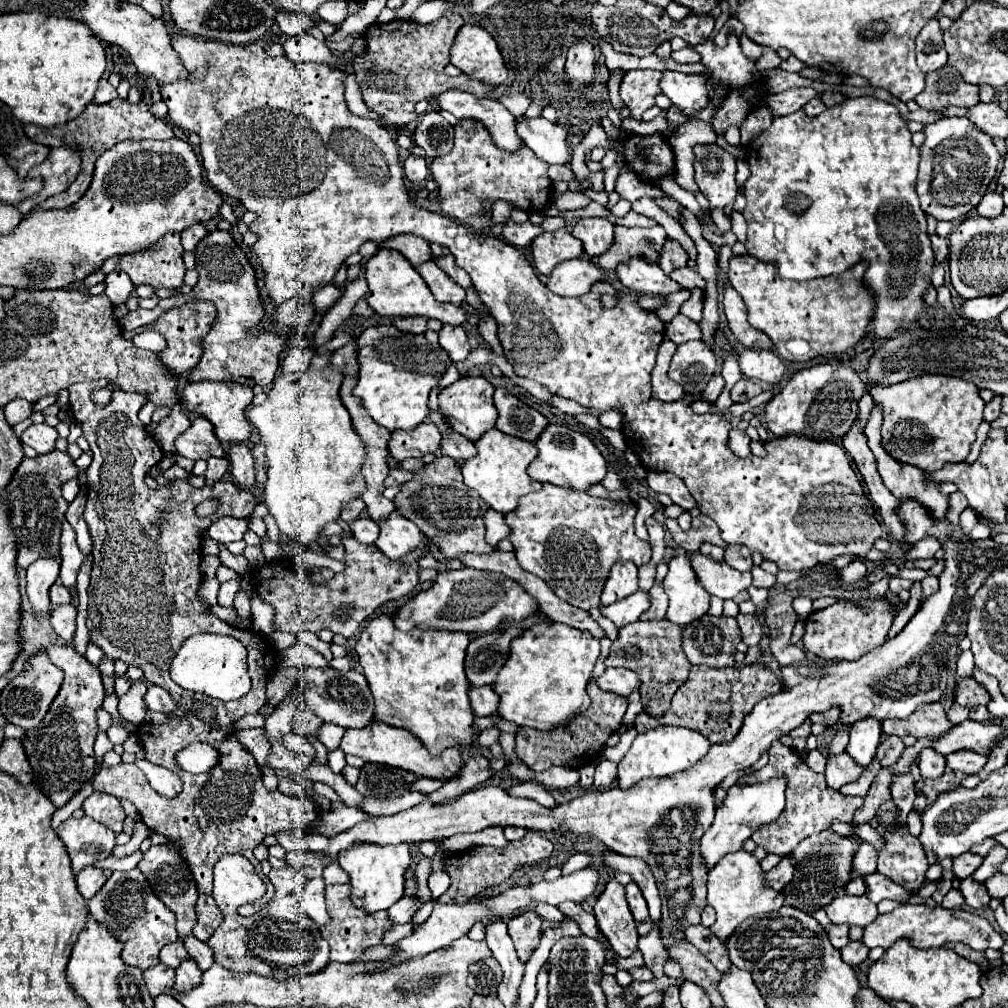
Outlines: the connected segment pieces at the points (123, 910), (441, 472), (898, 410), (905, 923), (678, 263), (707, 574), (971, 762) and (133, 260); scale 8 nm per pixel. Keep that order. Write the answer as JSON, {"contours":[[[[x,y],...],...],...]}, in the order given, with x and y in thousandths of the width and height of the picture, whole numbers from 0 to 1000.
{"contours":[[[[138,862],[114,864],[100,880],[100,884],[88,894],[88,906],[92,906],[96,914],[100,914],[116,932],[124,936],[120,945],[122,953],[138,961],[148,961],[156,957],[158,941],[166,936],[176,934],[174,906],[154,890]]],[[[436,453],[430,459],[422,461],[420,465],[410,469],[410,475],[398,481],[398,487],[390,495],[394,507],[410,517],[441,551],[443,555],[455,555],[459,549],[485,549],[487,543],[481,539],[481,521],[479,521],[479,507],[483,505],[483,499],[459,479],[459,473],[455,467],[451,467],[451,457],[447,453]]],[[[906,374],[906,378],[896,378],[890,382],[882,384],[864,384],[864,392],[868,398],[876,402],[878,416],[874,424],[876,432],[876,441],[878,445],[894,459],[904,459],[910,461],[916,467],[930,467],[938,459],[947,459],[947,457],[957,457],[963,441],[967,438],[969,424],[975,420],[975,408],[977,408],[977,398],[971,394],[969,382],[961,378],[953,378],[951,374]]],[[[896,896],[888,904],[872,908],[864,918],[858,920],[856,926],[856,936],[866,941],[866,939],[876,939],[882,941],[888,932],[900,930],[908,939],[922,941],[922,939],[936,939],[938,936],[949,936],[955,934],[967,943],[977,943],[977,941],[993,941],[995,939],[995,930],[985,922],[985,918],[975,910],[967,908],[957,902],[938,902],[934,898],[922,900],[922,898],[906,898],[906,896]]],[[[662,237],[662,241],[658,243],[658,249],[656,249],[654,263],[664,273],[664,269],[668,269],[668,267],[680,265],[682,263],[682,257],[684,257],[684,253],[680,251],[680,247],[672,239]]],[[[684,549],[684,555],[688,559],[693,578],[709,592],[727,594],[733,586],[747,580],[747,570],[743,566],[735,568],[723,563],[719,557],[709,557],[695,549]]],[[[963,743],[947,745],[939,749],[939,761],[945,765],[955,765],[955,767],[971,767],[979,759],[979,751],[973,747],[965,747]]],[[[166,231],[156,243],[154,249],[146,247],[142,251],[134,251],[134,253],[124,253],[124,255],[116,255],[116,257],[108,257],[104,259],[104,263],[100,263],[100,269],[104,273],[112,271],[112,269],[124,269],[132,283],[150,283],[150,285],[164,285],[164,287],[178,287],[182,283],[182,275],[184,275],[184,261],[182,261],[182,245],[178,239],[176,231]]]]}

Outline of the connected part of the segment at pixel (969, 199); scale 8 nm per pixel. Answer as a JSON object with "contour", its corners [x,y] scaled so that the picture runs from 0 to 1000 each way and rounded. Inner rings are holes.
{"contour":[[[936,116],[924,124],[918,124],[918,142],[912,146],[912,178],[910,191],[914,197],[914,207],[932,219],[945,219],[967,207],[979,189],[983,178],[989,172],[991,150],[979,132],[973,132],[959,116]],[[938,166],[947,168],[949,174],[939,178]]]}

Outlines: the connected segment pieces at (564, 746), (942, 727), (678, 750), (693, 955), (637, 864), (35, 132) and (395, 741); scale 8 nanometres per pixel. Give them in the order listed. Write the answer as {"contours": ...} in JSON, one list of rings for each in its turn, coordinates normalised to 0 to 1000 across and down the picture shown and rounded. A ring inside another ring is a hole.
{"contours":[[[[588,674],[584,676],[582,686],[586,691],[586,701],[580,707],[572,709],[563,719],[557,719],[549,725],[533,725],[533,723],[519,721],[513,727],[511,745],[521,755],[521,759],[525,759],[529,765],[543,765],[549,759],[576,763],[576,759],[584,759],[584,757],[592,755],[592,751],[600,743],[604,729],[610,727],[612,721],[616,719],[616,713],[618,713],[620,703],[622,703],[622,693],[594,684],[594,680]]],[[[926,697],[926,699],[918,699],[912,701],[904,711],[900,713],[878,713],[876,715],[876,725],[880,729],[906,729],[910,733],[920,731],[920,733],[930,733],[936,731],[938,727],[941,727],[941,723],[945,723],[947,719],[941,715],[938,703],[934,697]]],[[[658,719],[652,723],[646,723],[638,729],[632,729],[628,735],[626,743],[622,749],[614,755],[612,759],[612,779],[614,783],[626,783],[632,779],[632,775],[640,771],[662,771],[668,767],[674,767],[688,757],[691,757],[701,745],[705,737],[691,725],[680,723],[680,721],[668,721],[668,719]]],[[[676,932],[670,934],[666,939],[662,939],[664,947],[678,959],[678,969],[682,973],[688,973],[691,977],[695,977],[701,987],[705,989],[707,999],[717,999],[717,989],[711,983],[711,975],[715,971],[715,965],[711,965],[709,957],[703,955],[689,938],[684,938],[684,934]]],[[[598,844],[596,846],[598,856],[614,866],[624,866],[628,870],[628,874],[634,878],[634,882],[640,888],[640,894],[644,898],[644,906],[646,906],[646,914],[652,914],[656,910],[656,890],[648,872],[648,866],[644,864],[644,860],[632,852],[632,850],[616,850],[608,844]]],[[[114,98],[110,102],[104,102],[104,104],[94,104],[94,102],[88,102],[84,106],[84,110],[66,120],[64,124],[61,126],[55,126],[55,128],[39,128],[35,124],[25,124],[25,134],[35,140],[35,142],[43,142],[43,144],[51,144],[51,146],[61,146],[61,144],[78,144],[78,148],[82,150],[82,168],[78,172],[78,176],[74,178],[72,184],[68,184],[66,189],[63,189],[61,193],[53,193],[53,195],[47,195],[41,203],[33,205],[33,209],[37,207],[63,207],[63,205],[68,205],[72,203],[74,199],[80,197],[80,193],[86,189],[88,182],[90,182],[90,176],[92,176],[92,166],[94,166],[94,160],[100,152],[104,152],[106,148],[110,148],[112,144],[116,144],[118,140],[122,138],[132,138],[132,140],[140,140],[140,138],[158,138],[158,140],[164,140],[164,138],[170,138],[174,134],[174,130],[162,120],[162,118],[156,118],[144,100],[140,100],[138,104],[130,104],[128,100],[124,98]]],[[[370,715],[362,723],[344,723],[340,729],[340,735],[338,735],[338,743],[342,745],[342,749],[354,749],[366,757],[380,757],[380,759],[404,763],[416,771],[430,771],[430,773],[443,771],[443,773],[447,773],[457,763],[455,743],[449,741],[449,743],[443,743],[438,751],[426,751],[426,747],[418,739],[418,735],[414,735],[414,731],[410,731],[406,725],[394,723],[394,721],[388,721],[382,717],[374,717],[374,715]]]]}

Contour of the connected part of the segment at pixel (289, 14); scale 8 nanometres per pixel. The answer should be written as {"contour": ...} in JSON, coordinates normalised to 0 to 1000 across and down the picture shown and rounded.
{"contour":[[[281,11],[275,15],[275,25],[283,35],[297,35],[303,29],[313,27],[313,21],[303,15],[303,13],[291,13],[291,11]]]}

